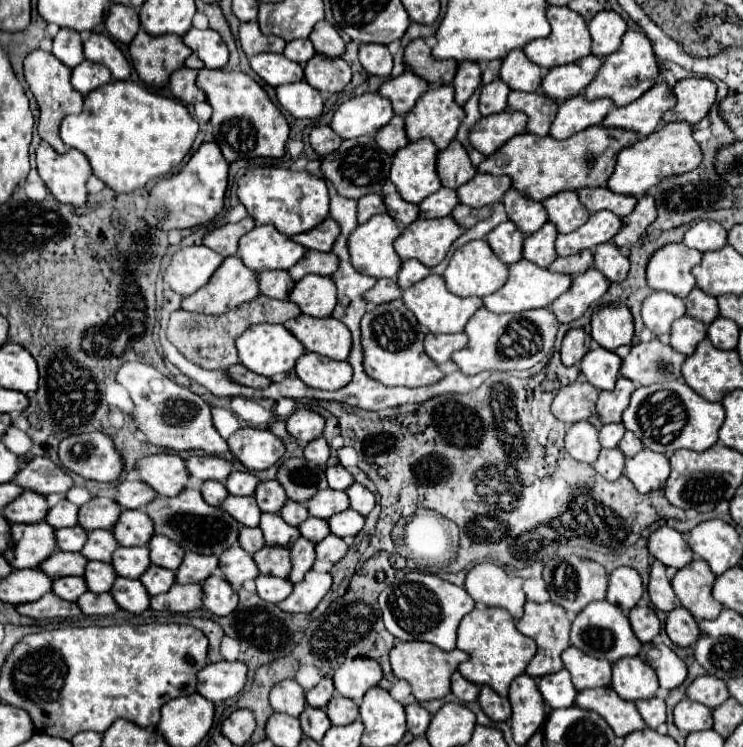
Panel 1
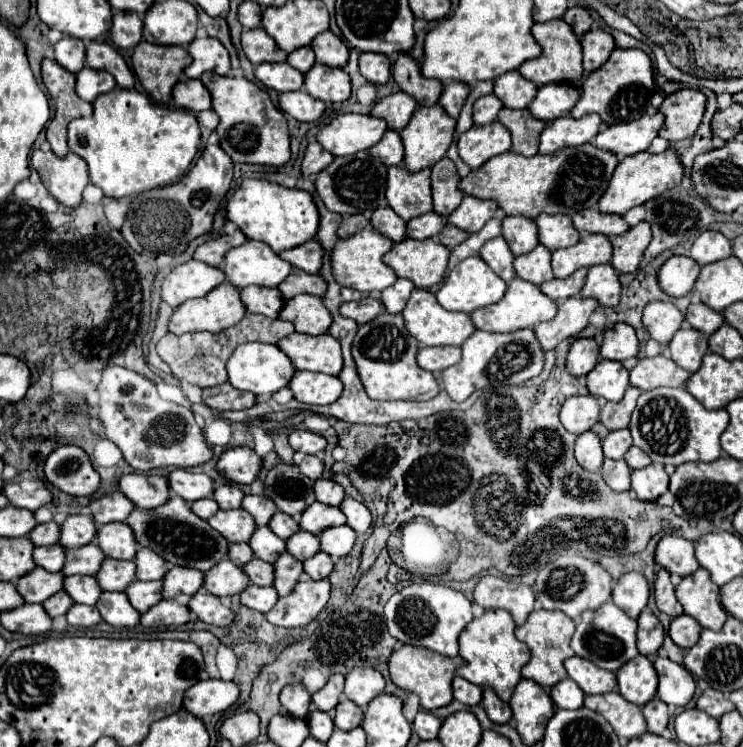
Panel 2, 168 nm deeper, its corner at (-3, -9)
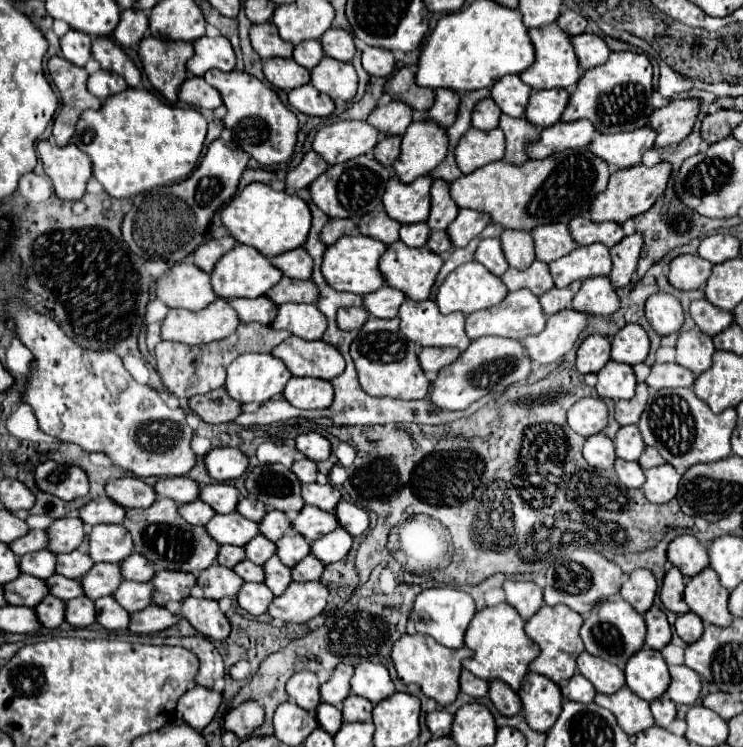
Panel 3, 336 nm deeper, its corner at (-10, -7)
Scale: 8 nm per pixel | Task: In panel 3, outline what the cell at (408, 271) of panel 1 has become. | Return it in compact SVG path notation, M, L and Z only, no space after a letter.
M384 285L382 289L370 293L364 297L364 307L370 311L370 315L380 317L380 319L392 319L398 315L398 309L402 301L406 299L404 293L400 293L394 287Z

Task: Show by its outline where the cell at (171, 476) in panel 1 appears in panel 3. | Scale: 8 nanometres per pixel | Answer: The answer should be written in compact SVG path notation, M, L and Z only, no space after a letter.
M122 477L108 481L106 495L118 501L120 505L124 505L126 509L134 509L134 507L146 509L156 501L154 487L142 481L140 477Z

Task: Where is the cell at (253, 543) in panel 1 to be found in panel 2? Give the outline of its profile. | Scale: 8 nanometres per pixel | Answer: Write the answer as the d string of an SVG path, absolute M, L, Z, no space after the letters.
M231 543L229 545L229 559L237 565L245 565L249 559L253 559L251 547L247 543Z

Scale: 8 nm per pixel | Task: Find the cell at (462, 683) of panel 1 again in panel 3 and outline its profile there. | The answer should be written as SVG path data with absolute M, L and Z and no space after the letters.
M462 669L462 675L460 675L460 691L466 693L466 695L470 695L470 697L474 697L474 699L486 697L488 695L488 681L478 679L470 671Z

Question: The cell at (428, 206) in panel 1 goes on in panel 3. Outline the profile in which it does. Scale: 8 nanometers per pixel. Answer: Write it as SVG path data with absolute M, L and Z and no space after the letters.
M426 221L402 225L402 229L400 229L400 239L406 245L410 245L410 247L422 247L422 245L426 245L428 237L430 237L430 227L426 225Z

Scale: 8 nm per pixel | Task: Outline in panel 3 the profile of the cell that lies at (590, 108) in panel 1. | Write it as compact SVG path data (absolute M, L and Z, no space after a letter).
M586 119L570 121L570 123L558 121L556 125L546 127L540 133L540 139L536 143L530 143L526 151L530 159L544 159L562 149L590 145L594 133L596 133L596 127L592 121L586 121Z

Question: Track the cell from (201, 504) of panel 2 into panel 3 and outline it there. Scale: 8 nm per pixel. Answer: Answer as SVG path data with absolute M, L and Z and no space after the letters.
M194 501L194 503L186 503L186 505L180 505L180 513L182 517L186 517L186 521L190 521L192 525L206 525L214 515L216 511L204 503L204 501Z

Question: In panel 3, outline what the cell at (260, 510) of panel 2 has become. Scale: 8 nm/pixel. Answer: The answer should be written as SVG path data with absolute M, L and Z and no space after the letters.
M244 497L244 499L240 499L236 511L242 513L246 519L260 523L260 521L264 519L264 515L266 515L268 509L266 509L266 505L264 505L262 501L256 501L256 499L248 499L248 497Z

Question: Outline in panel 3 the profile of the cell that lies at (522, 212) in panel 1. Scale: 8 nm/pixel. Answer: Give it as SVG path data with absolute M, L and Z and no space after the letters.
M506 229L502 233L500 241L502 241L502 249L504 249L504 255L506 255L506 261L510 263L510 267L526 269L536 259L534 239L532 239L530 231Z

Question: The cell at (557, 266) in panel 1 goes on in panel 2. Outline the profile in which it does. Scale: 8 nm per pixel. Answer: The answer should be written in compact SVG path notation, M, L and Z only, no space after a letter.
M579 269L575 271L575 275L569 275L567 279L553 279L549 283L543 283L541 291L553 301L563 301L581 291L585 283L585 275L587 275L587 269Z

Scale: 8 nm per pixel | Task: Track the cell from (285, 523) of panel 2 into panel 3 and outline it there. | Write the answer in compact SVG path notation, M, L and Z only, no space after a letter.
M270 509L260 523L260 533L266 535L270 541L278 541L290 527L292 527L292 523L282 511Z

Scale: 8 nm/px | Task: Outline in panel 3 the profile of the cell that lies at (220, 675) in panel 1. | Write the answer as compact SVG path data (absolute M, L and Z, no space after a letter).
M196 685L180 697L176 715L184 719L188 725L192 725L194 729L202 731L214 719L214 713L222 705L222 699L224 695L220 691Z

